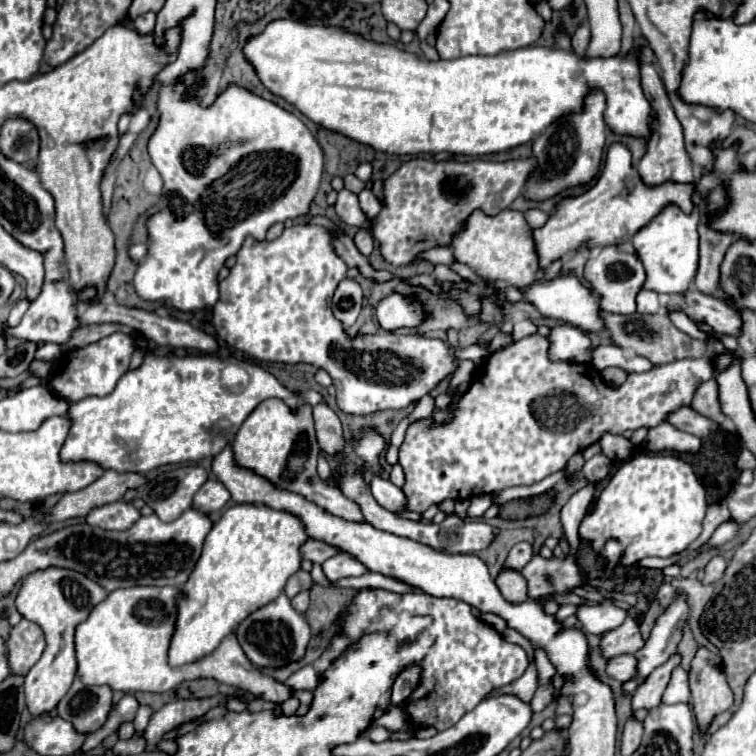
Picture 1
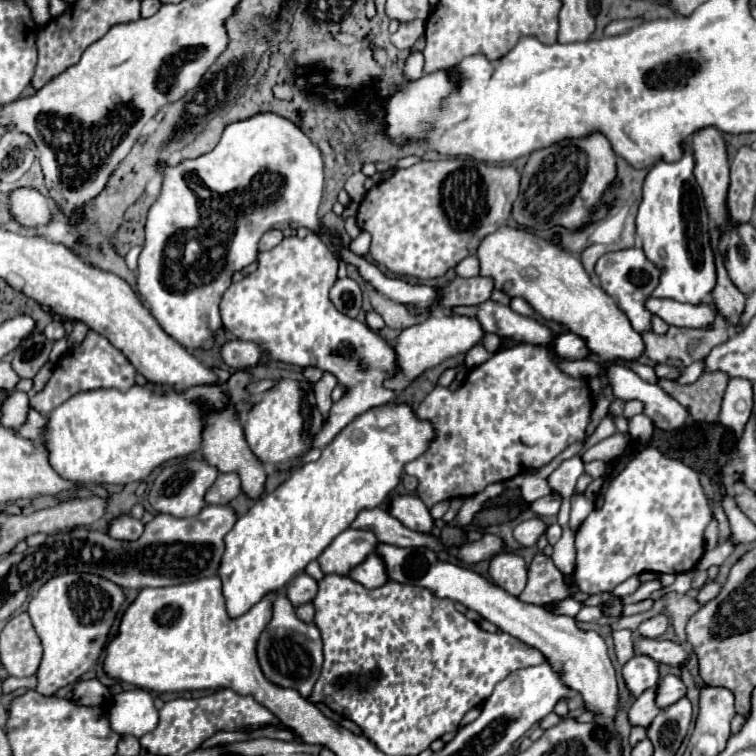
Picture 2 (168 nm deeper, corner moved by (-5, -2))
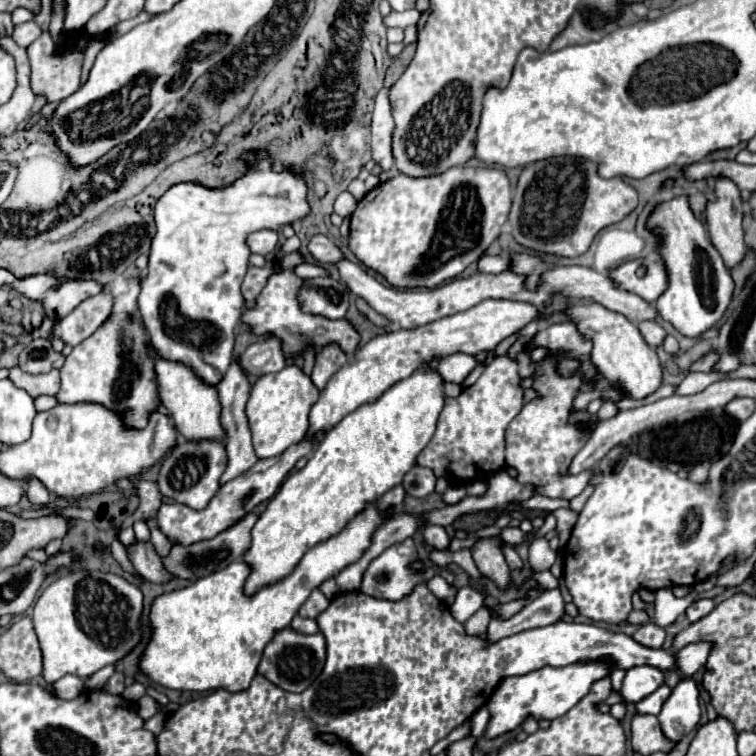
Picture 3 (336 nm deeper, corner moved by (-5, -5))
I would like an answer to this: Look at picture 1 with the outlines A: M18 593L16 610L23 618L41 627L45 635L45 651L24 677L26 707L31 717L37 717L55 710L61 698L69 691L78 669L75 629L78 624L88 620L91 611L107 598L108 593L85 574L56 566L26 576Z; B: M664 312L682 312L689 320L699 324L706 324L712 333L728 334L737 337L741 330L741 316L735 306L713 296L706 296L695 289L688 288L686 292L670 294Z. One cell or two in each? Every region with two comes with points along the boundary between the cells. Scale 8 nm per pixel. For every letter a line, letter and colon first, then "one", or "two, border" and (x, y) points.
A: one
B: one

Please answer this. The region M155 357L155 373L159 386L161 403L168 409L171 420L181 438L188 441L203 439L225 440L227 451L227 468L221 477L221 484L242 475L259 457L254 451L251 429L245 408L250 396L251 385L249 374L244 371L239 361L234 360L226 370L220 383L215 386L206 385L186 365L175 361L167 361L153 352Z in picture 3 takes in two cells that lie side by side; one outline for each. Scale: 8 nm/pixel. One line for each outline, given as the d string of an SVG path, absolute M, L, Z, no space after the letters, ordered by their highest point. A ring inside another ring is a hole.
M153 352L155 357L155 373L159 386L161 403L168 409L171 420L181 438L188 441L203 439L225 440L226 433L220 421L221 406L218 402L216 386L206 385L186 365L175 361L167 361Z
M234 360L226 370L226 374L222 381L215 385L218 392L218 402L220 402L221 406L220 421L226 433L225 444L228 457L227 468L224 470L224 474L222 474L221 477L222 485L248 471L248 469L259 460L259 457L254 451L251 429L248 416L246 416L245 412L251 387L253 387L249 379L250 376L242 369L241 363L239 363L238 360Z

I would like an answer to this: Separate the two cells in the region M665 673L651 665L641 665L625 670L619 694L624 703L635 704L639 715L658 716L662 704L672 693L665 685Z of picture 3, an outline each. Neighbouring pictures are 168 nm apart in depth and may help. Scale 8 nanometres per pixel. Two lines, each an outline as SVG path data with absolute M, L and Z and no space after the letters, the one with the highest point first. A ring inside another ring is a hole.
M641 665L625 670L619 694L624 703L636 704L644 697L654 693L665 683L665 673L651 665Z
M663 684L658 687L654 693L644 697L635 704L635 711L639 715L654 715L658 716L658 713L661 711L662 704L672 693L672 688L668 685Z

